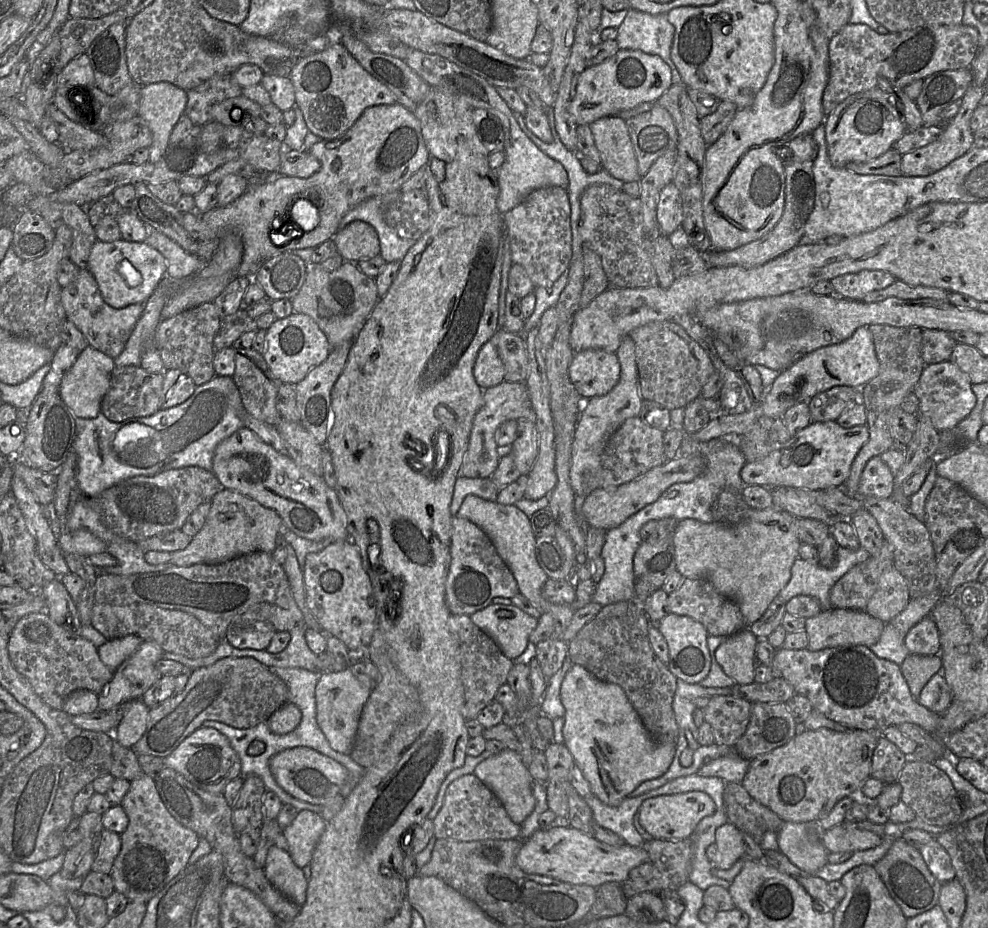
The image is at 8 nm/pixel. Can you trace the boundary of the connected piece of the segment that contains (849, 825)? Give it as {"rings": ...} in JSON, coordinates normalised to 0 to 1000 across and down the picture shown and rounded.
{"rings":[[[877,883],[869,886],[854,885],[832,897],[832,906],[842,919],[877,916],[891,911],[895,905],[896,888]]]}

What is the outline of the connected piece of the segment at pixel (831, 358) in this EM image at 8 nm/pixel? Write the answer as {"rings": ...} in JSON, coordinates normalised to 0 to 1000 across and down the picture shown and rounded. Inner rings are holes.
{"rings":[[[869,352],[862,360],[862,362],[860,364],[858,364],[857,366],[854,366],[852,369],[849,369],[849,370],[846,370],[843,372],[829,375],[829,376],[815,383],[814,385],[812,385],[810,388],[808,388],[803,393],[801,393],[798,398],[789,401],[788,405],[783,409],[781,415],[775,420],[774,427],[773,427],[772,431],[770,432],[770,434],[764,434],[764,435],[769,435],[771,444],[774,447],[777,447],[780,449],[791,449],[793,446],[801,439],[809,435],[810,433],[818,434],[822,428],[824,428],[825,426],[827,426],[831,422],[834,422],[842,417],[859,416],[859,417],[863,417],[863,418],[872,418],[876,414],[878,414],[882,408],[884,408],[889,403],[889,400],[890,400],[890,389],[887,384],[887,379],[886,379],[886,375],[885,375],[885,371],[884,371],[884,366],[883,366],[883,361],[882,361],[881,357],[879,356],[879,352]]]}

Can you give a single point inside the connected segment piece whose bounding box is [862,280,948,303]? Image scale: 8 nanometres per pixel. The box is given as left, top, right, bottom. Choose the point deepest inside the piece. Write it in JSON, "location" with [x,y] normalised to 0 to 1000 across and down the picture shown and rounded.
{"location":[909,311]}

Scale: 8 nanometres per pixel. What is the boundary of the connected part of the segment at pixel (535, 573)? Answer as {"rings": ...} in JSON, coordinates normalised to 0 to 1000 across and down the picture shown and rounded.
{"rings":[[[473,533],[463,554],[485,567],[497,581],[505,599],[521,622],[525,639],[531,642],[549,661],[557,661],[561,667],[561,680],[558,689],[568,689],[581,663],[579,651],[562,651],[550,642],[550,634],[556,624],[548,612],[543,598],[543,577],[540,575],[535,557],[521,544],[509,544],[504,541],[491,539],[481,533]]]}

